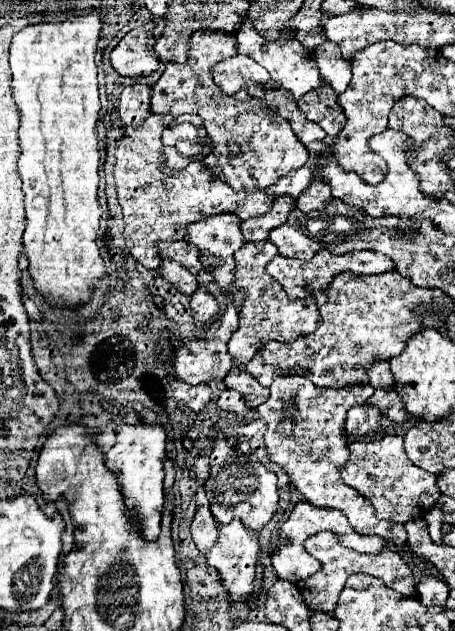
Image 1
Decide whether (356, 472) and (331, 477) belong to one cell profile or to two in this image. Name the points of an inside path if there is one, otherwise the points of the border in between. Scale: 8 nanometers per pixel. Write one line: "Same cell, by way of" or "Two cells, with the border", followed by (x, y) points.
Two cells, with the border (348, 443), (350, 458), (345, 466), (341, 468), (343, 482), (351, 486), (351, 488), (358, 490), (359, 494), (368, 499), (374, 508)

